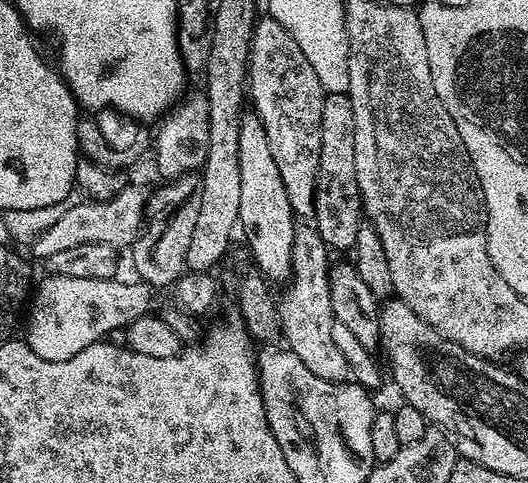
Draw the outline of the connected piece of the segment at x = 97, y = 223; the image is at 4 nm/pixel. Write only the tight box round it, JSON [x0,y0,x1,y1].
[30,186,149,261]

